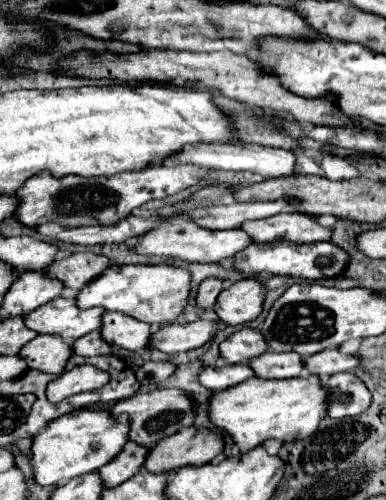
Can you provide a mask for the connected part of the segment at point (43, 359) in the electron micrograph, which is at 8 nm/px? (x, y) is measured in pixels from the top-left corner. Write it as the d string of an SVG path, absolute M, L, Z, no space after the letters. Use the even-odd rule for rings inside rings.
M42 334L24 344L20 350L20 356L28 362L30 368L48 372L48 374L60 374L72 356L72 346L66 344L60 336Z

